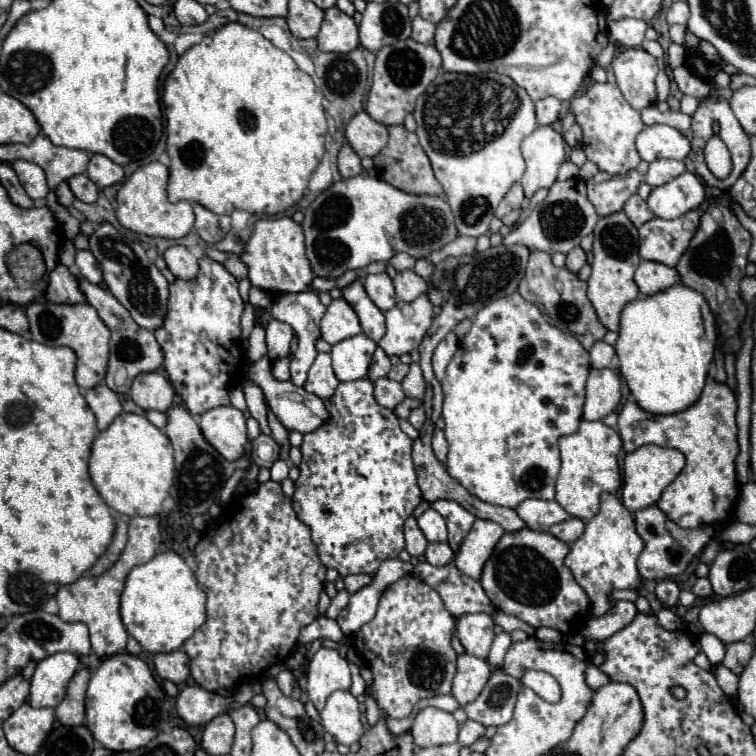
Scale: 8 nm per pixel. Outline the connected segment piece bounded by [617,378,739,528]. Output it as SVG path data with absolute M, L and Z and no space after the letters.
M707 380L699 400L679 414L657 416L641 410L635 400L627 400L619 412L617 432L623 440L623 450L633 452L643 446L643 440L657 446L677 448L685 454L687 464L681 474L665 488L657 506L679 526L695 528L701 524L725 522L737 502L739 486L735 478L737 446L737 424L735 424L737 400L735 392L727 384Z

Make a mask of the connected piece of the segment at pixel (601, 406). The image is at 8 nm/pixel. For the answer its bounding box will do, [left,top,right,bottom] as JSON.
[583,368,621,420]

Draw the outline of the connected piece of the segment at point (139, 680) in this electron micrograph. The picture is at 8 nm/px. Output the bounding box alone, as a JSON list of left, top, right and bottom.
[87,652,167,752]

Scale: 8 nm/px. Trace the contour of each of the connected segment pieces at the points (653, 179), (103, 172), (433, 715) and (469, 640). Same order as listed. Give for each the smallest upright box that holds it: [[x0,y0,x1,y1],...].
[[645,158,685,188],[87,154,125,188],[413,708,459,748],[457,614,495,658]]

